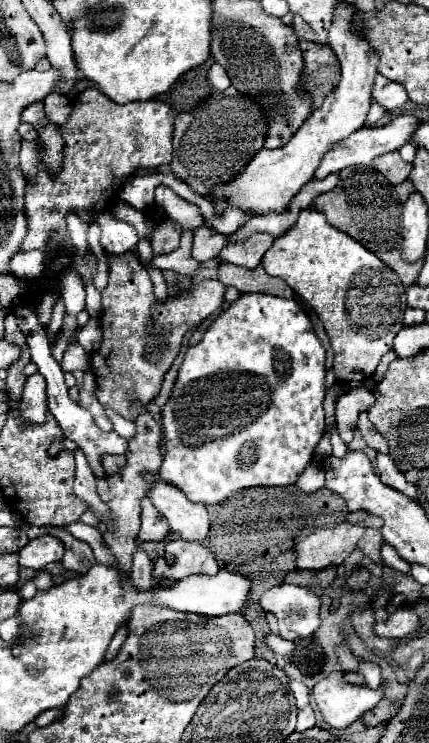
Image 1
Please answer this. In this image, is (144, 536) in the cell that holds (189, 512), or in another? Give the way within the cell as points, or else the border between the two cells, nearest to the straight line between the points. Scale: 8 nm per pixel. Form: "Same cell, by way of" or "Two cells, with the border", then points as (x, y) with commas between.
Two cells, with the border (147, 497), (154, 503), (154, 506), (156, 506), (156, 508), (161, 512), (161, 515), (164, 515), (165, 519), (168, 519), (171, 528), (171, 533)

